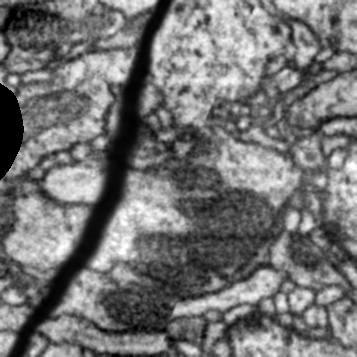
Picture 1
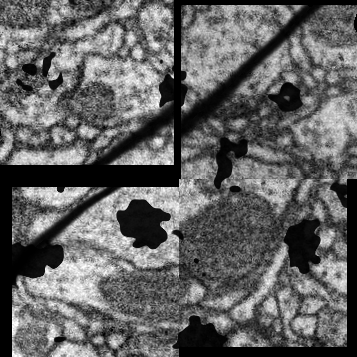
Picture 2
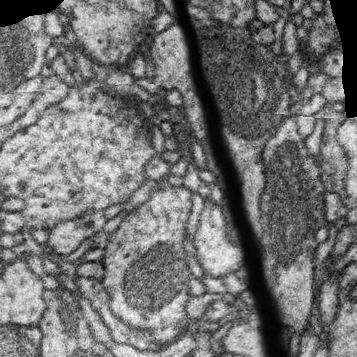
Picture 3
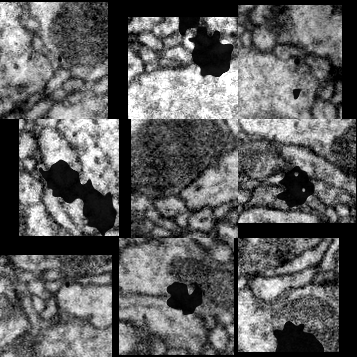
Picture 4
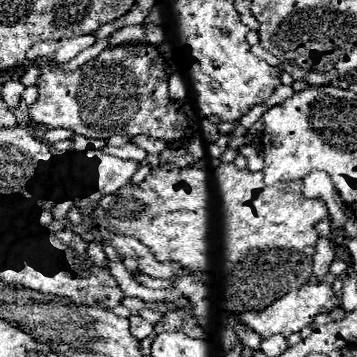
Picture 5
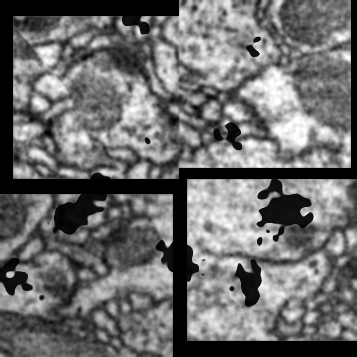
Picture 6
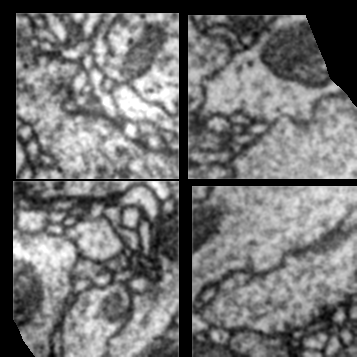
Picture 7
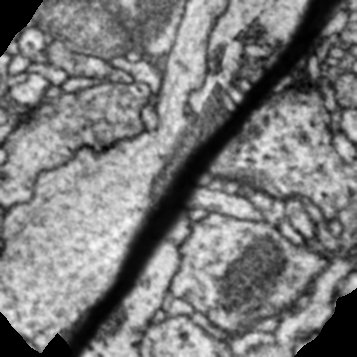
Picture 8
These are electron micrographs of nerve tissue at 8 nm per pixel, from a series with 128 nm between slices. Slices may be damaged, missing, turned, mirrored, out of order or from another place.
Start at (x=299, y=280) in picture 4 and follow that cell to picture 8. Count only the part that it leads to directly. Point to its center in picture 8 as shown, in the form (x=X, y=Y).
(x=354, y=125)

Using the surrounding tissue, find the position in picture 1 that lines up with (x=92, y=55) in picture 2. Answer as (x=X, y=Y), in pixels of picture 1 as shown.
(x=105, y=82)

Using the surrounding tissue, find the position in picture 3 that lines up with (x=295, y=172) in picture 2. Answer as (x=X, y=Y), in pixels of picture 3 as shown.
(x=159, y=48)

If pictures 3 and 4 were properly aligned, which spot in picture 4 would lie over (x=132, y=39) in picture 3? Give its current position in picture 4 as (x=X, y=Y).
(x=306, y=38)

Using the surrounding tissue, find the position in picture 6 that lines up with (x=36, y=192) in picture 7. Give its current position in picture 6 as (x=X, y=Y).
(x=64, y=139)

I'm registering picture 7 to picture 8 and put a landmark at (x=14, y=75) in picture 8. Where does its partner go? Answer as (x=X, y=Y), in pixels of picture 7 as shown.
(x=318, y=356)

